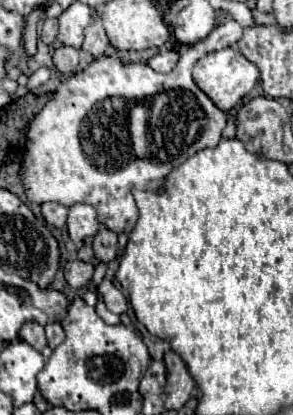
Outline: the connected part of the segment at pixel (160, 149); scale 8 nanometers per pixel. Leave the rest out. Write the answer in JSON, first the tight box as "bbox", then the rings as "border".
{"bbox":[21,20,241,234],"border":[[[225,20],[203,42],[189,46],[169,74],[159,74],[145,62],[125,62],[117,56],[101,56],[89,62],[77,74],[59,82],[53,98],[45,102],[45,106],[27,126],[27,140],[21,162],[21,180],[27,198],[37,204],[57,202],[67,208],[79,202],[91,204],[97,210],[97,220],[105,228],[117,234],[129,234],[135,228],[139,216],[131,188],[163,190],[167,174],[191,158],[197,152],[197,146],[203,150],[207,146],[219,144],[227,114],[213,106],[207,94],[199,90],[191,70],[195,62],[205,54],[219,50],[221,46],[235,48],[241,36],[241,24],[235,20]]]}

